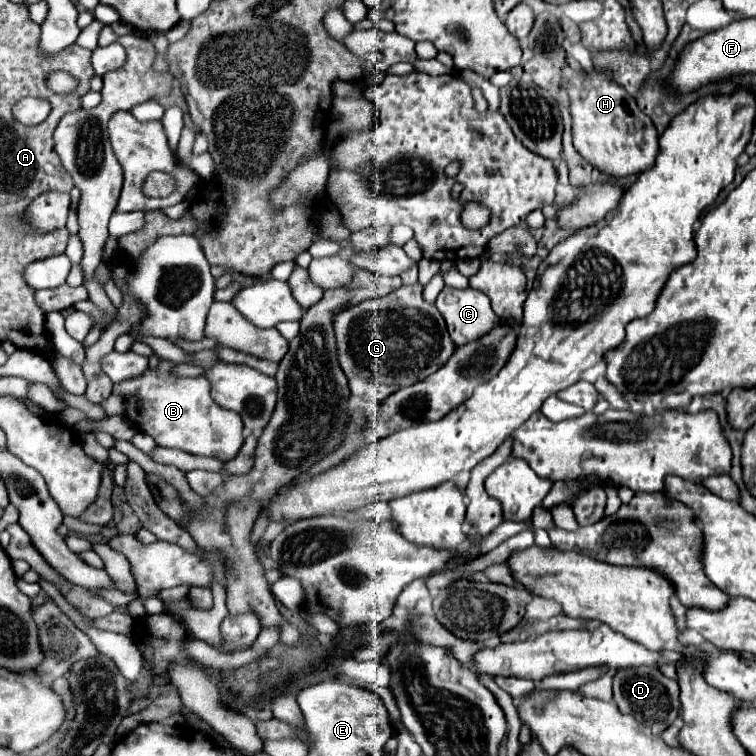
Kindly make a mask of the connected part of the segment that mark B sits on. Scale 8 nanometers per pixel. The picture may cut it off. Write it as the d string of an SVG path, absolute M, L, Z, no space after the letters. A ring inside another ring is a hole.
M160 360L156 368L148 368L138 378L114 384L112 394L124 400L124 416L144 434L152 436L158 446L180 448L198 456L212 456L222 462L232 460L242 442L240 414L218 406L210 396L210 382L200 378L182 378L172 372L174 362Z

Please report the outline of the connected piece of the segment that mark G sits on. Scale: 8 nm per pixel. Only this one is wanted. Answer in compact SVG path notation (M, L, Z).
M420 284L402 286L384 298L366 300L362 304L350 306L334 316L332 326L336 334L338 362L348 378L350 392L354 396L360 396L372 402L384 402L394 390L422 382L424 378L434 374L438 368L442 368L446 360L450 358L450 354L454 352L454 350L442 350L442 348L450 348L450 336L448 336L444 318L438 314L438 308L434 304L422 302Z

